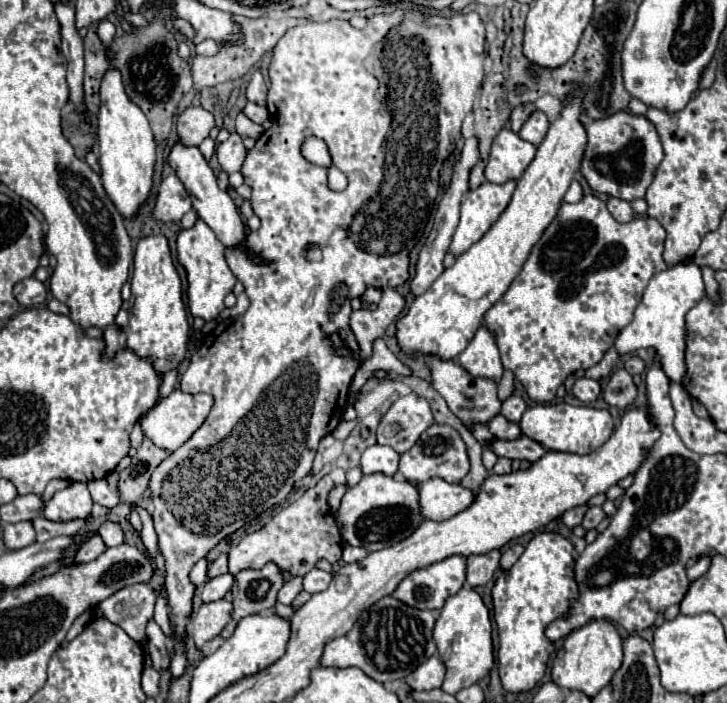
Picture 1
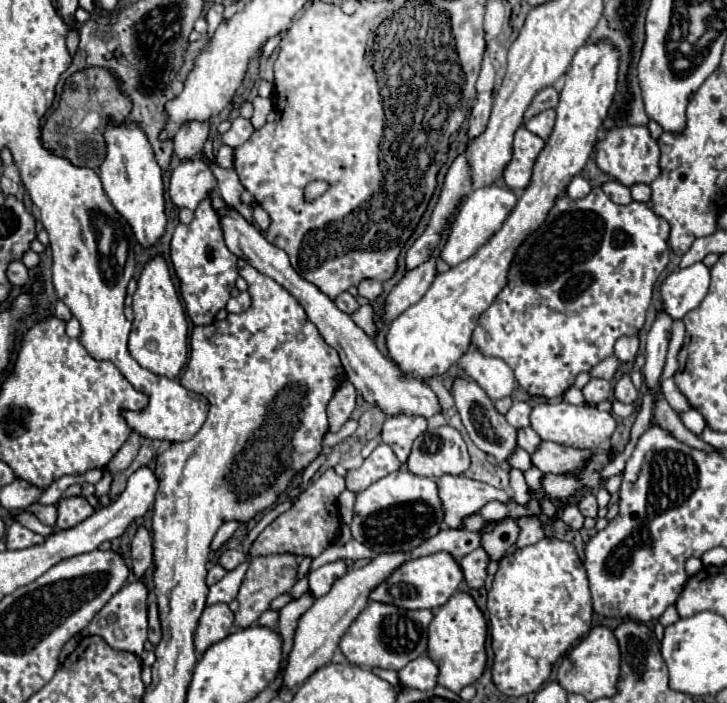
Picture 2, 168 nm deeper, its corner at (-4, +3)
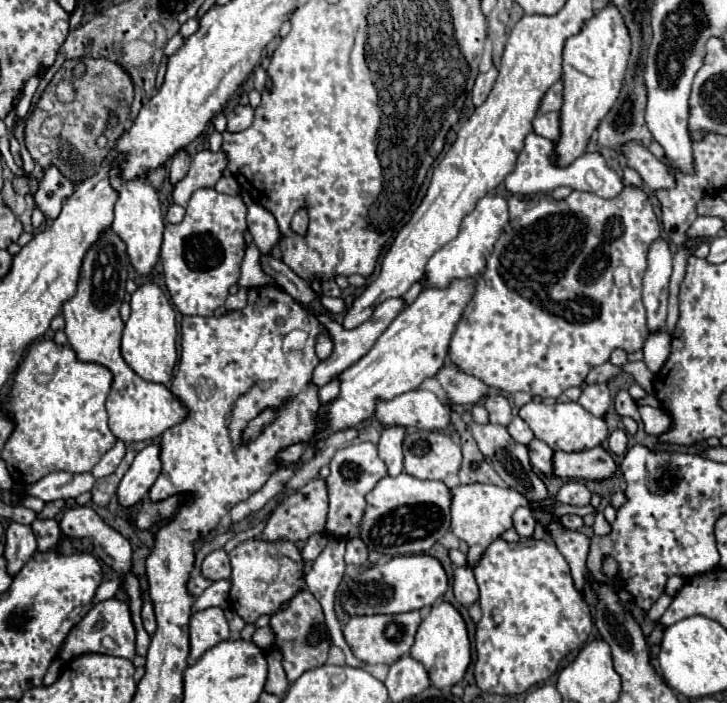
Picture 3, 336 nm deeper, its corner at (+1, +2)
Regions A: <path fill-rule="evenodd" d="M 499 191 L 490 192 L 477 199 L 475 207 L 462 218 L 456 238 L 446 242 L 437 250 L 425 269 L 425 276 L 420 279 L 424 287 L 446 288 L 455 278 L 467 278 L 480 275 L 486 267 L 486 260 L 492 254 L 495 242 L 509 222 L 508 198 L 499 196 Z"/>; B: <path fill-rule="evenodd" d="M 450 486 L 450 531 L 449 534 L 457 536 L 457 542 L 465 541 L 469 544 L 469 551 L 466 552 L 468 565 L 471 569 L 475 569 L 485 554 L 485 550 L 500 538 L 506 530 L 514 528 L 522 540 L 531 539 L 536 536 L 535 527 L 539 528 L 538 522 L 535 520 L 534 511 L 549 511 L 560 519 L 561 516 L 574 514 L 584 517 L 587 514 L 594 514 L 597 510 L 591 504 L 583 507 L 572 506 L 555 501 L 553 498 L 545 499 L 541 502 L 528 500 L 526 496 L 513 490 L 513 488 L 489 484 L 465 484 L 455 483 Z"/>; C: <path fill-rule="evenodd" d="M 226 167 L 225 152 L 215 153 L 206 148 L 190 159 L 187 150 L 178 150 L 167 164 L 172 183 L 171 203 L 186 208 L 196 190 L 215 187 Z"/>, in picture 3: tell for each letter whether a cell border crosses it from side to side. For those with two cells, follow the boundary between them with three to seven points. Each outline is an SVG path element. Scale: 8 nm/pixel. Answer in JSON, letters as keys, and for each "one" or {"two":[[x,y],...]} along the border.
{"A":"one","B":{"two":[[532,510],[528,506],[517,507],[511,516],[512,527]]},"C":{"two":[[190,159],[188,170],[172,186]]}}

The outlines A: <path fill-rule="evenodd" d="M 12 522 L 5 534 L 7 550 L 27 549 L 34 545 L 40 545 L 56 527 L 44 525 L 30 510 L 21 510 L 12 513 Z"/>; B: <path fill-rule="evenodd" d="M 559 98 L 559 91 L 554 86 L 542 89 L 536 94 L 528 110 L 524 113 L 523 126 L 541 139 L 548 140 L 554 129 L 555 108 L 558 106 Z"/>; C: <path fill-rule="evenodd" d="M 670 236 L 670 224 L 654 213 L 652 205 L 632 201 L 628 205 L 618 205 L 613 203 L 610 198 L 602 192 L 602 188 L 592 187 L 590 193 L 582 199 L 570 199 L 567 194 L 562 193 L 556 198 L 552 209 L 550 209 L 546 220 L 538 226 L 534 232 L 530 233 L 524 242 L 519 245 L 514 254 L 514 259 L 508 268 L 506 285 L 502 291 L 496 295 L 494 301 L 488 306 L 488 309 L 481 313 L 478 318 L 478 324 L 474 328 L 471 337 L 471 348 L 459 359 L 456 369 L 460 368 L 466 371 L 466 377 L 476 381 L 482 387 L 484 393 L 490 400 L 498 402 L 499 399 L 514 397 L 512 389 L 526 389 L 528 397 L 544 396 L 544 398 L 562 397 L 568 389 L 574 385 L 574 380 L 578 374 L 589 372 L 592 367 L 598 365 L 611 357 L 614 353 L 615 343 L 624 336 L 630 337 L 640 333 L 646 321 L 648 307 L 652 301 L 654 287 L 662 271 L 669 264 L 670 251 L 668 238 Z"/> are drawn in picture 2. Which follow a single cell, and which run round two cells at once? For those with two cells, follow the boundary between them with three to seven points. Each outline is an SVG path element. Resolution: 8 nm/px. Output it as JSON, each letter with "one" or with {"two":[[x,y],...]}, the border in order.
{"A":{"two":[[13,521],[18,521],[27,528],[46,537]]},"B":{"two":[[554,109],[542,110],[524,121]]},"C":{"two":[[472,347],[477,348],[486,356],[500,358],[512,371],[517,386]]}}

